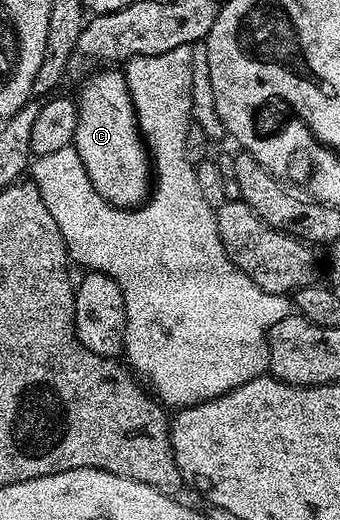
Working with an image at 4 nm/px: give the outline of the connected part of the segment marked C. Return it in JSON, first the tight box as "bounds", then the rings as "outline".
{"bounds":[74,67,154,209],"outline":[[[104,67],[101,73],[92,73],[84,81],[78,96],[78,127],[74,142],[86,175],[94,183],[94,191],[102,195],[111,205],[119,209],[134,209],[144,204],[154,185],[154,170],[150,160],[150,150],[140,135],[140,124],[136,121],[136,108],[128,90],[123,72],[116,67]]]}

